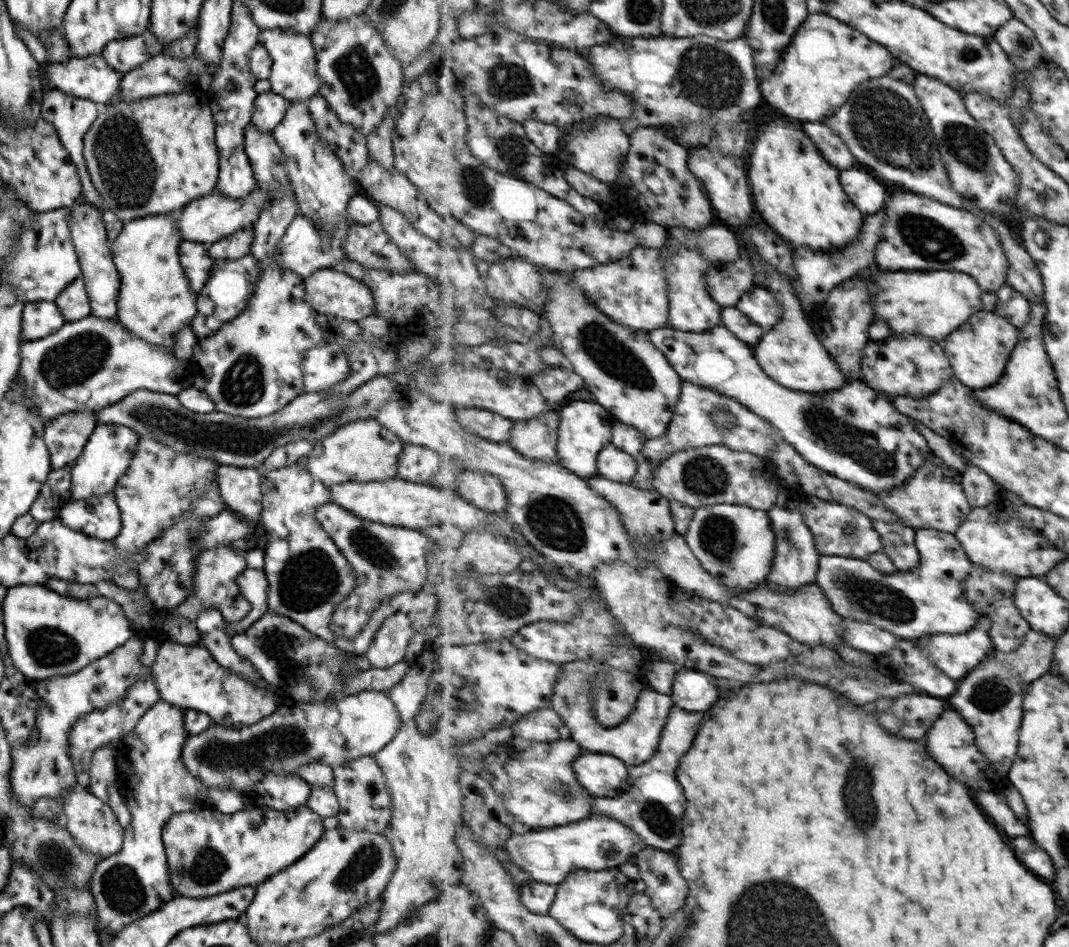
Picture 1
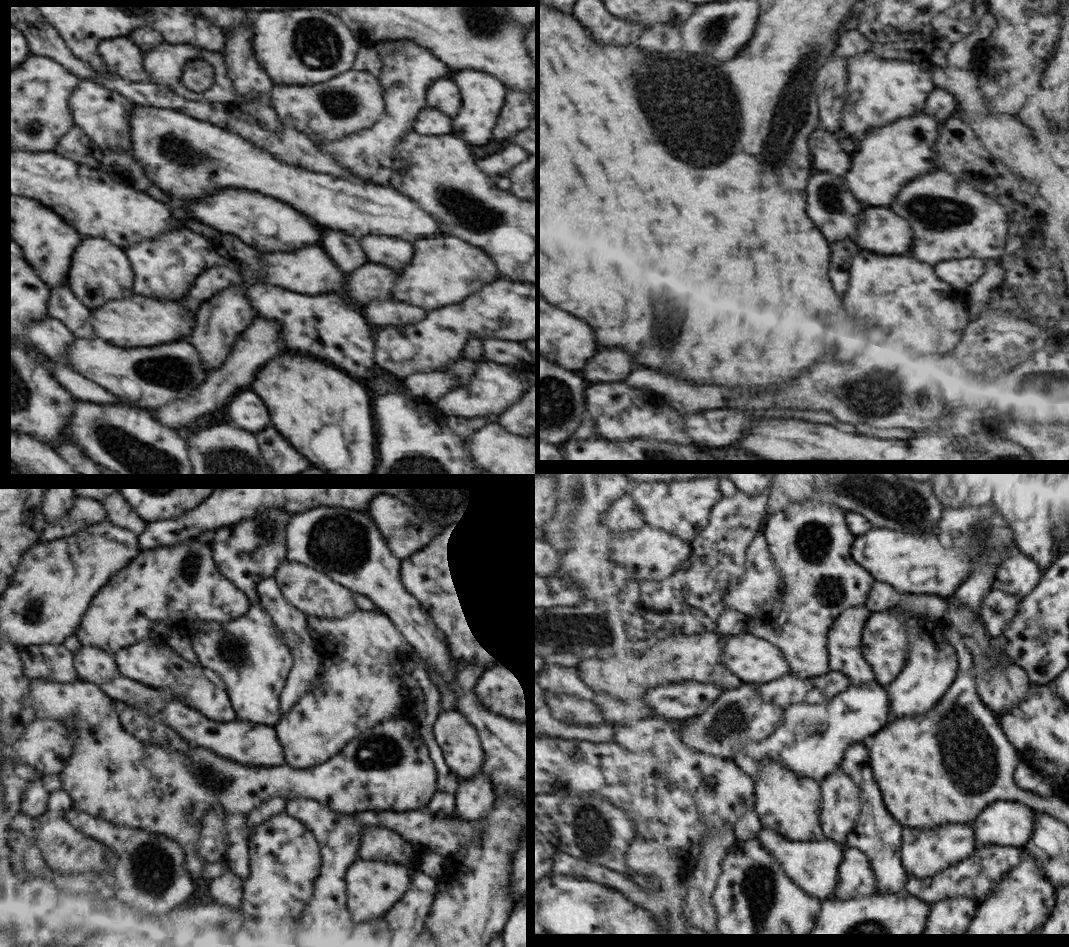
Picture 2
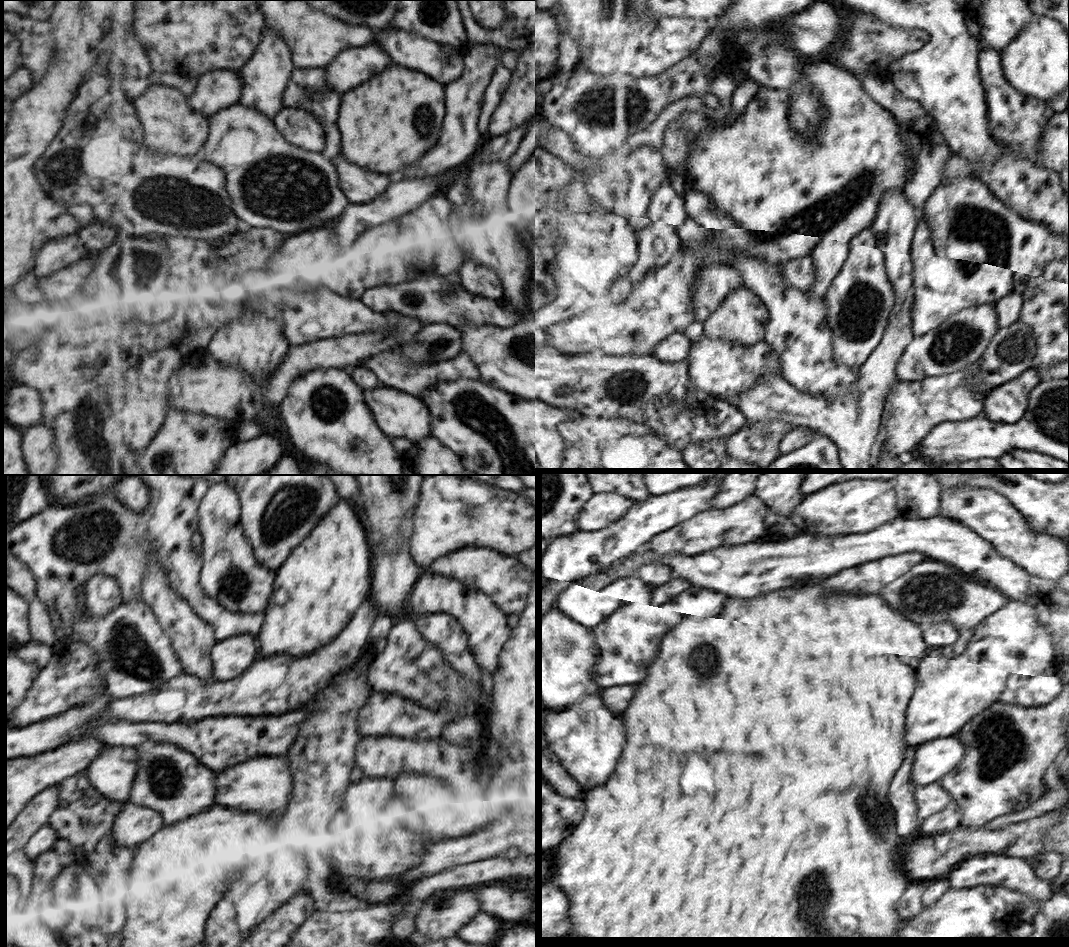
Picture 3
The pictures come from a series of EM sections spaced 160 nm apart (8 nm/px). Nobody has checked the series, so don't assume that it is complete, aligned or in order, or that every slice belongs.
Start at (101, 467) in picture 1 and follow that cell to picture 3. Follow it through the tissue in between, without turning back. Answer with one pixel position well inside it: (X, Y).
(398, 413)

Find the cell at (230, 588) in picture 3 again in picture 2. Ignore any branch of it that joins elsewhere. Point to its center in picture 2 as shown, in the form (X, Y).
(284, 461)

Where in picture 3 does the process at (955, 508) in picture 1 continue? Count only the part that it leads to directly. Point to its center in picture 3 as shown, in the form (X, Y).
(603, 508)

